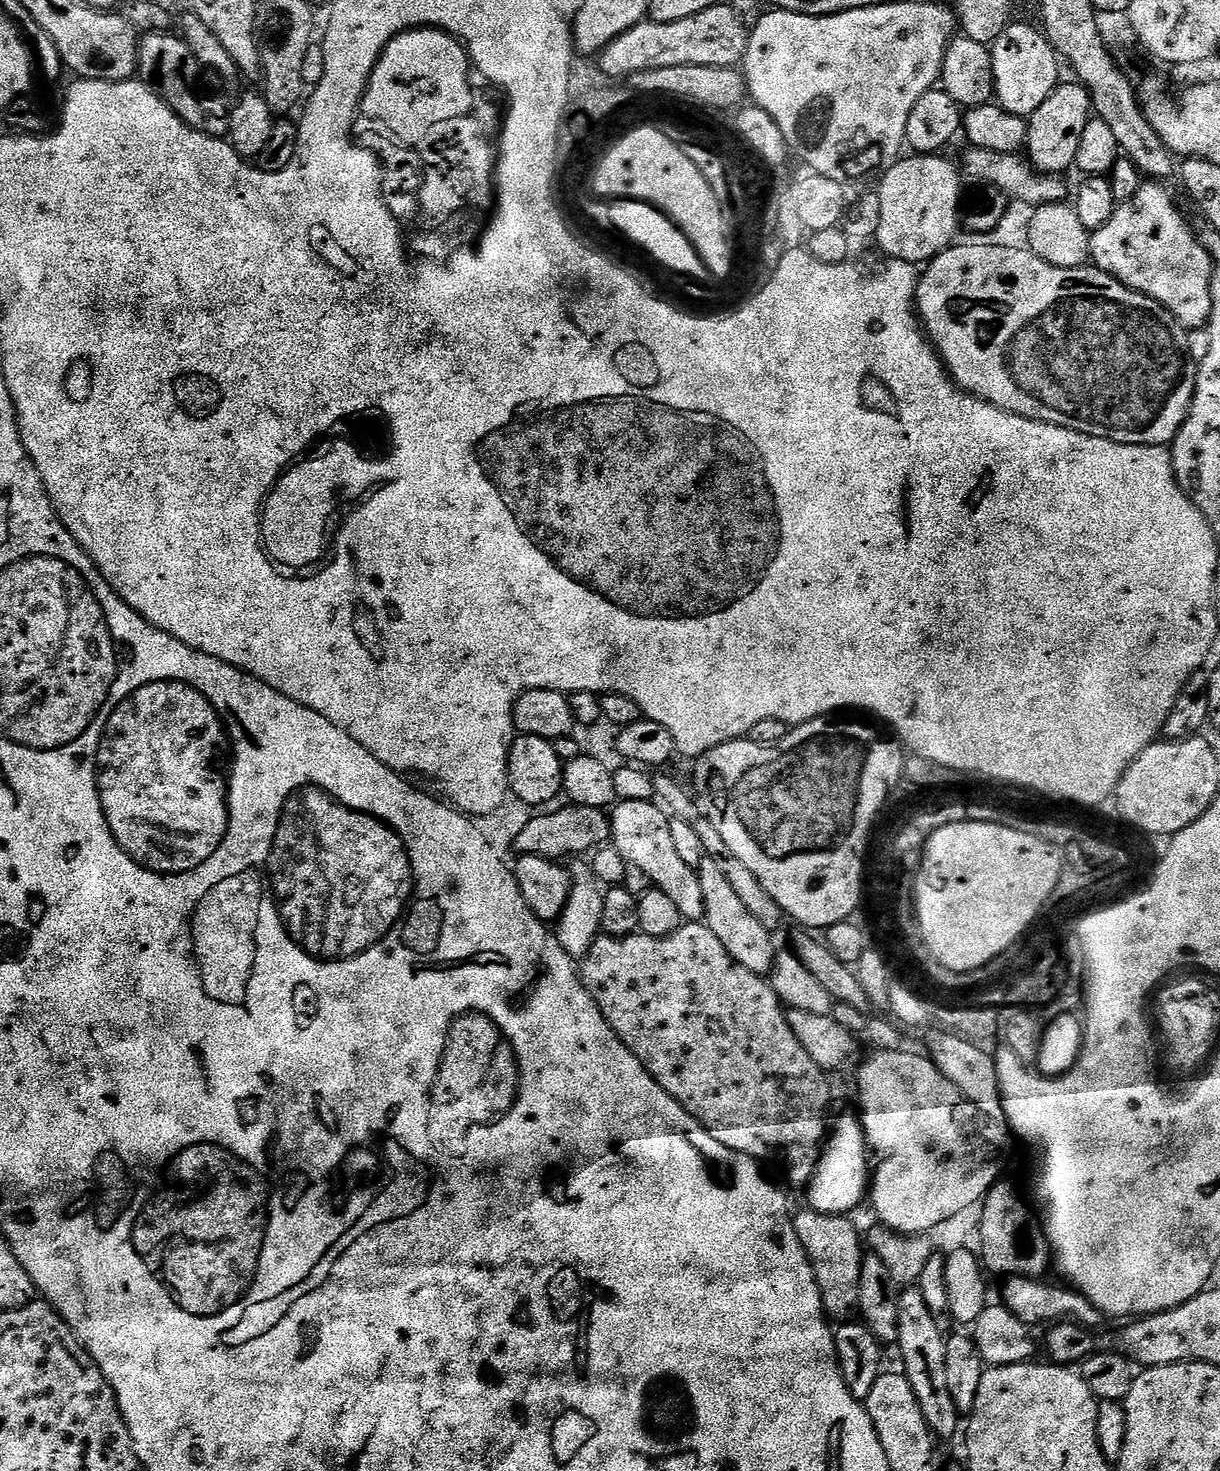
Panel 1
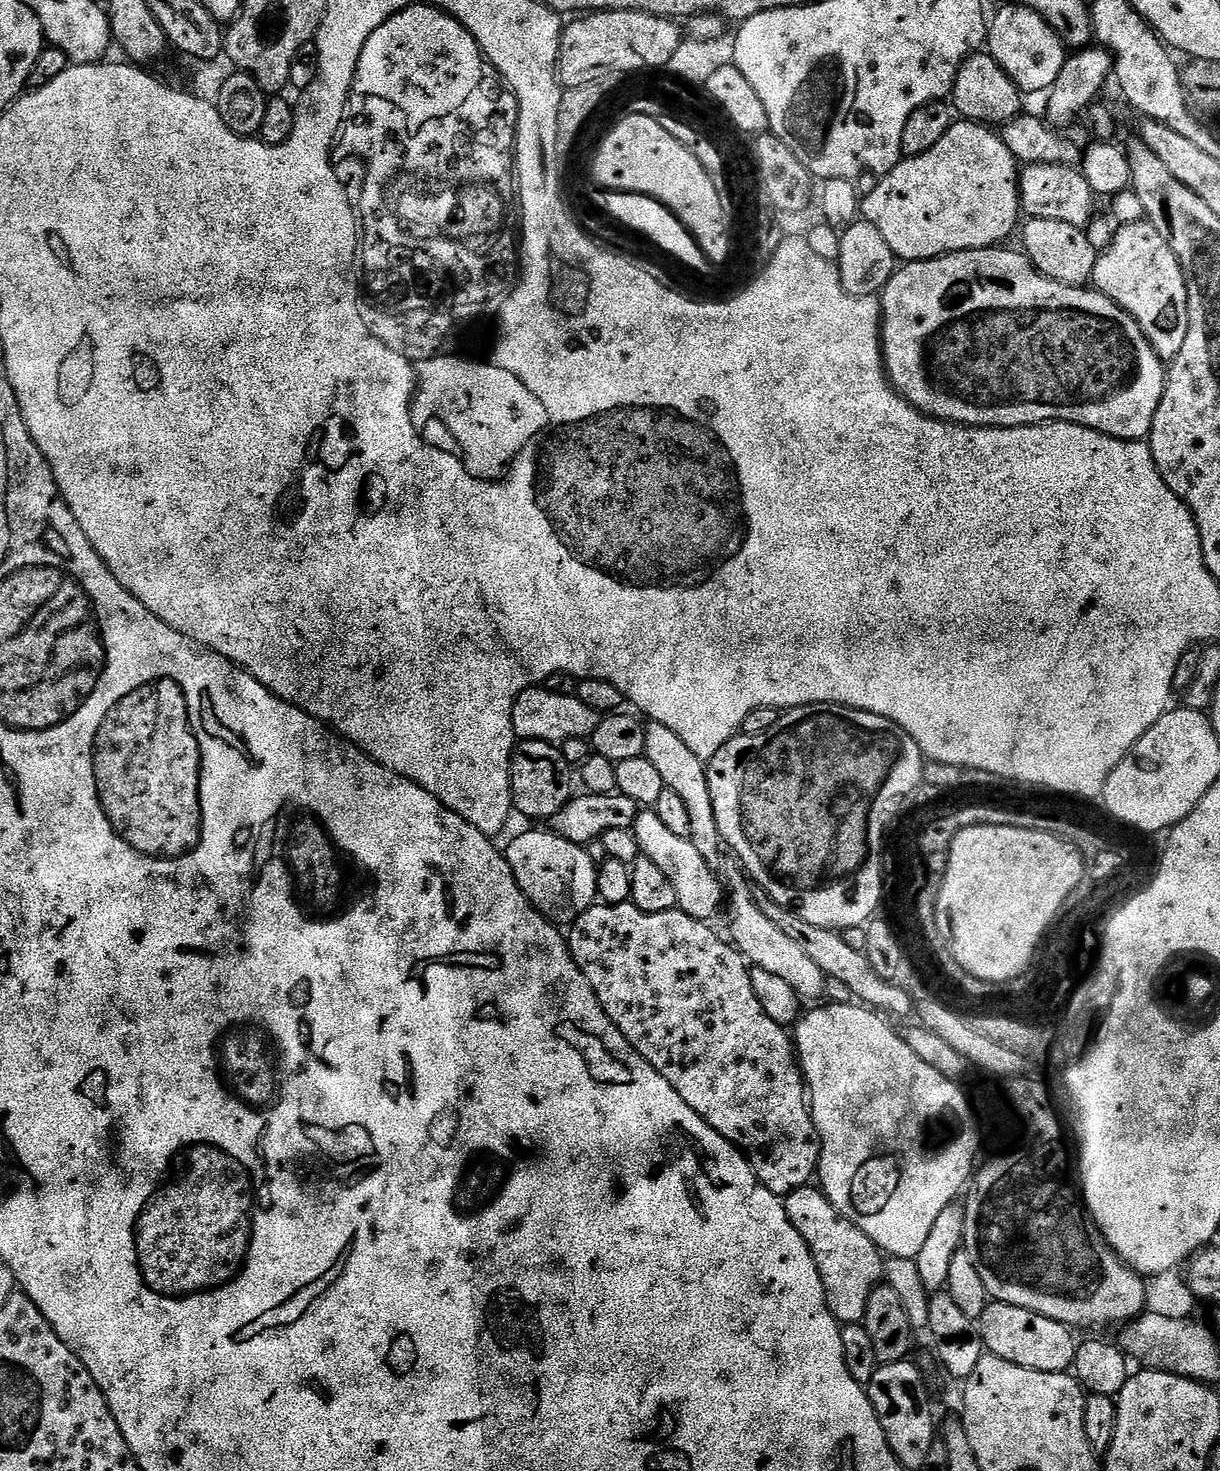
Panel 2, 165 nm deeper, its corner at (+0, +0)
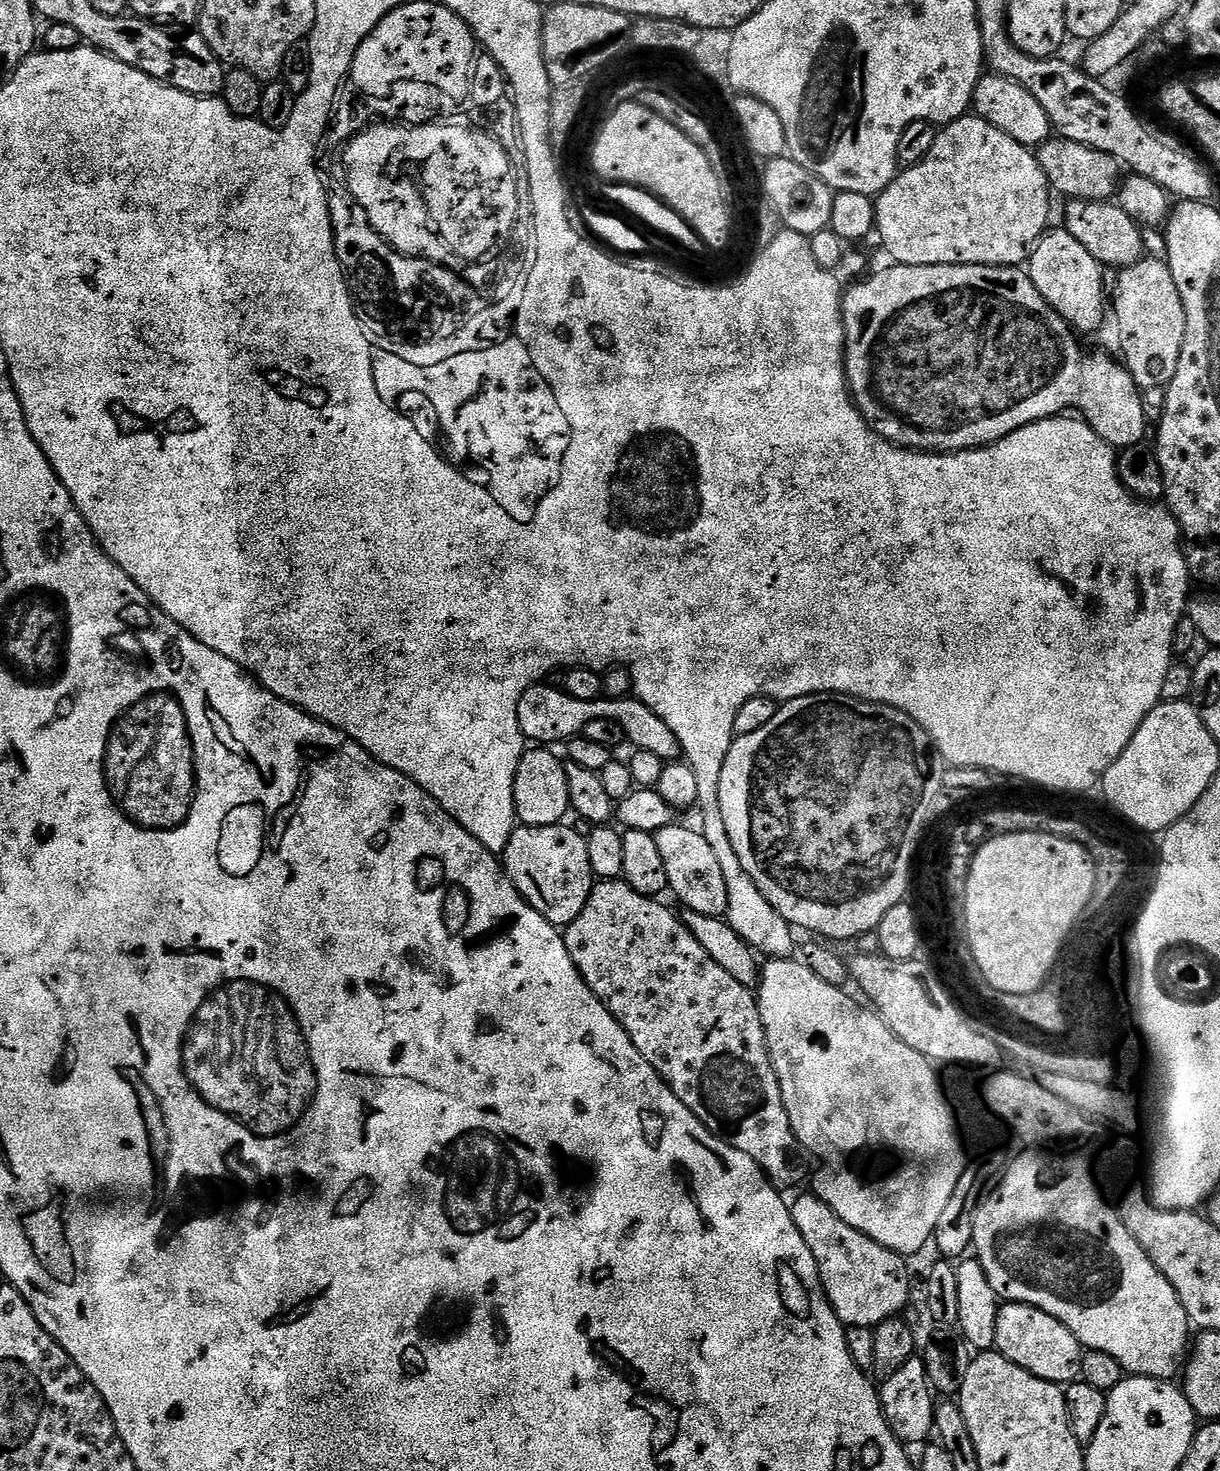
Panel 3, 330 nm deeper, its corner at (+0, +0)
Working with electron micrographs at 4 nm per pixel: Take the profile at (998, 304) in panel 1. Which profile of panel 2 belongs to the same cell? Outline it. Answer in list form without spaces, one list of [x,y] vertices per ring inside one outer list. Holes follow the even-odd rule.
[[[997,246],[952,252],[948,256],[935,256],[933,260],[913,260],[896,268],[883,287],[879,301],[884,370],[892,387],[924,416],[945,420],[947,424],[966,424],[969,428],[1023,428],[1049,422],[1077,424],[1119,440],[1144,440],[1150,434],[1154,414],[1158,414],[1158,402],[1162,402],[1166,364],[1154,346],[1150,346],[1138,322],[1129,312],[1122,310],[1122,306],[1097,292],[1095,287],[1059,284],[1057,280],[1043,276],[1023,251],[1011,252],[1008,246]]]

